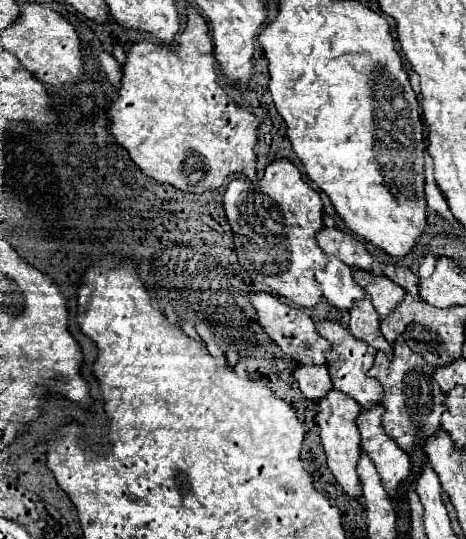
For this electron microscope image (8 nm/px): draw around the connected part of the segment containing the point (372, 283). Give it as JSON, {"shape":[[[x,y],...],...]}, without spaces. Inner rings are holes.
{"shape":[[[354,273],[354,279],[370,295],[370,299],[380,315],[380,321],[386,319],[406,295],[406,291],[402,287],[398,287],[394,281],[390,281],[386,275]]]}

